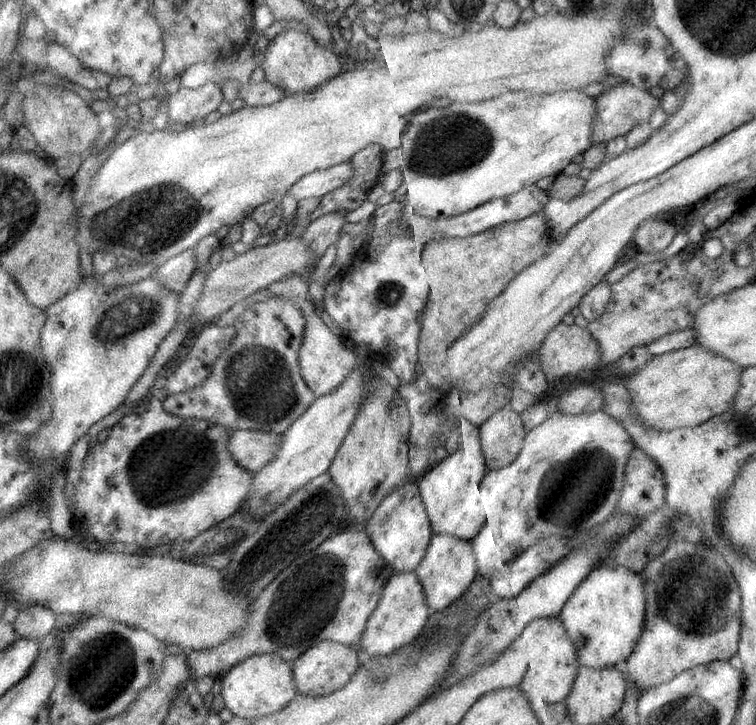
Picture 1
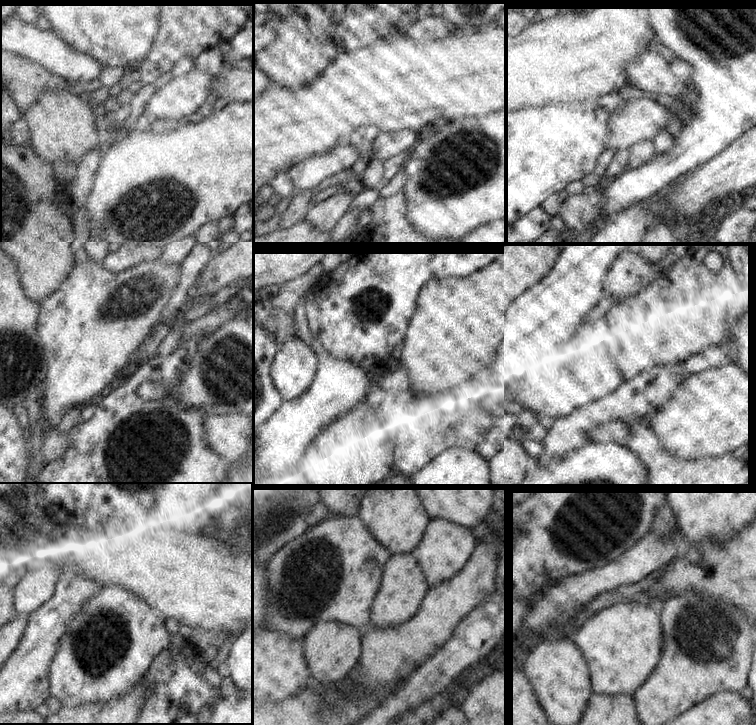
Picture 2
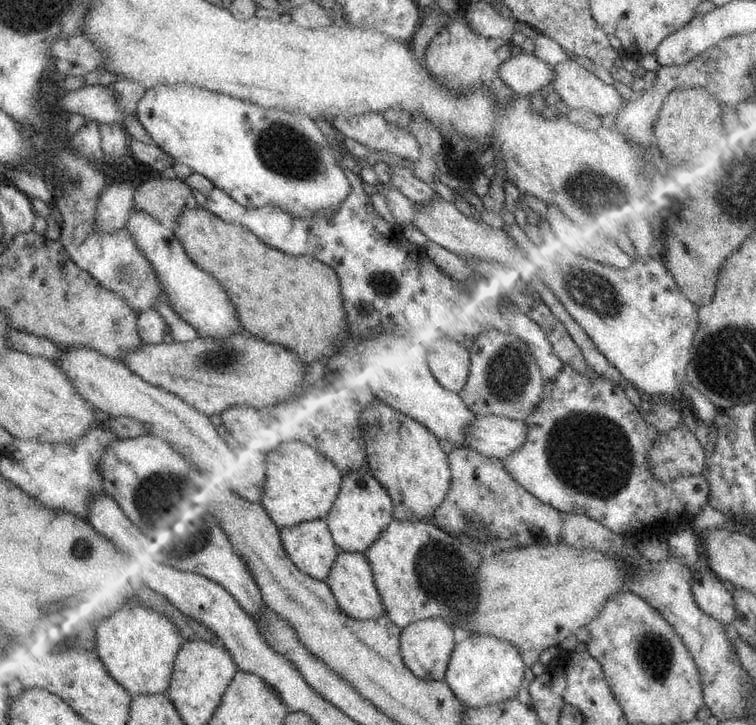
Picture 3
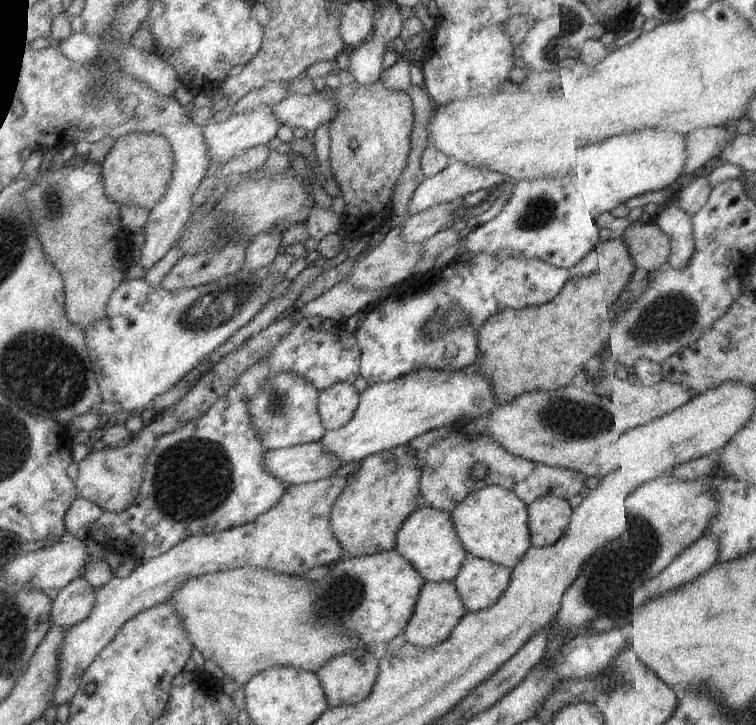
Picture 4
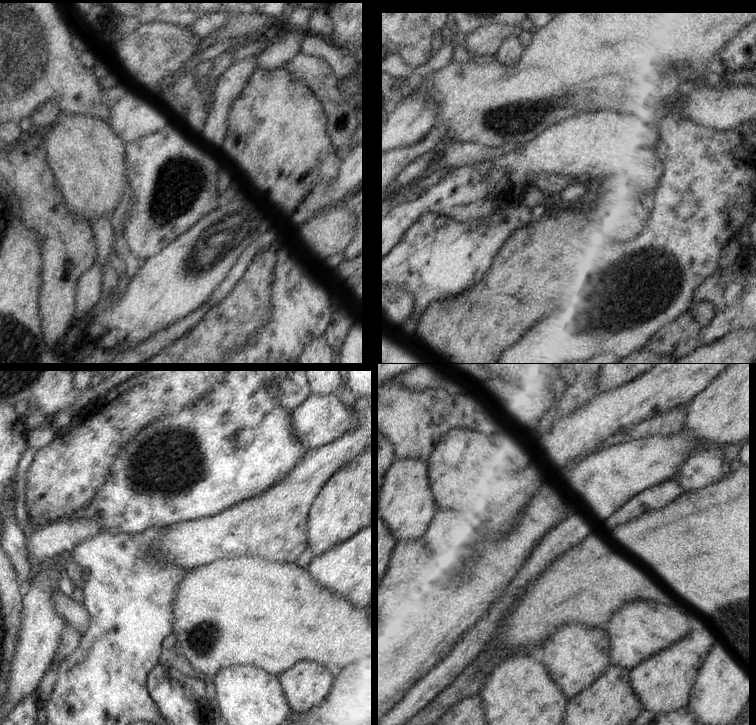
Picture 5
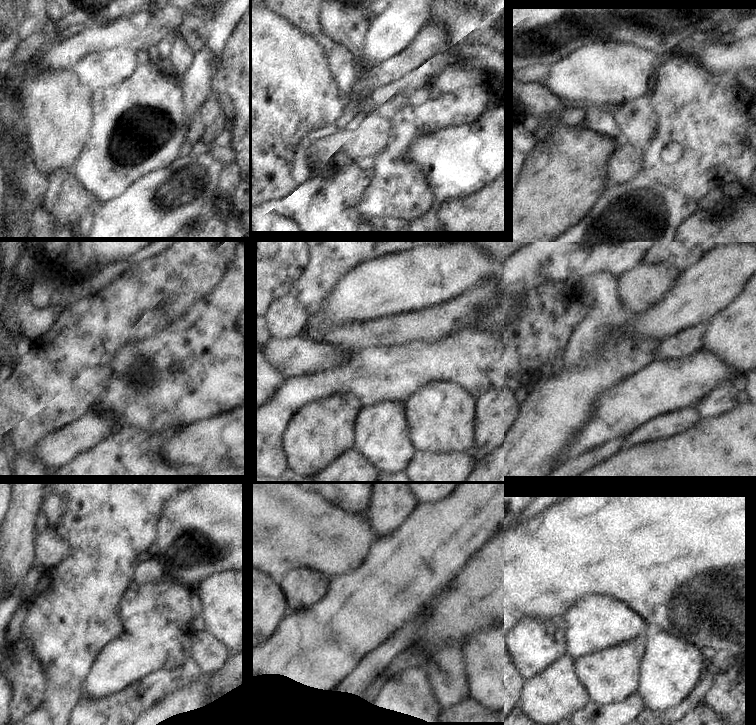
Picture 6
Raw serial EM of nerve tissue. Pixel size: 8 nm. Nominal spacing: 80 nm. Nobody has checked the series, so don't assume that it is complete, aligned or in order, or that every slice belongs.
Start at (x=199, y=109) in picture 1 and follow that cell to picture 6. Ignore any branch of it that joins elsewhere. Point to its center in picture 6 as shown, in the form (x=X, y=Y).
(x=99, y=69)

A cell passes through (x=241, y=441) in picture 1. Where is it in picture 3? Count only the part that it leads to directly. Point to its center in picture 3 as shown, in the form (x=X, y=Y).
(x=496, y=437)

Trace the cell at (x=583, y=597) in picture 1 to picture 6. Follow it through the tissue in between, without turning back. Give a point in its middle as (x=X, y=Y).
(x=592, y=624)

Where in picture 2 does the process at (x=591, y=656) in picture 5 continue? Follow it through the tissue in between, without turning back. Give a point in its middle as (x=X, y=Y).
(x=556, y=670)

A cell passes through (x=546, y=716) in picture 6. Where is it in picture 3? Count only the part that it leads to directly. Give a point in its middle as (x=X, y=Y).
(x=153, y=724)

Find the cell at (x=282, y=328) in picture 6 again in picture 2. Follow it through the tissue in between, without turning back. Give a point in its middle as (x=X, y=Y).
(x=294, y=366)

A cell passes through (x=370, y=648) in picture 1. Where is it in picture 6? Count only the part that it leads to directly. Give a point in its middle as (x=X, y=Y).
(x=392, y=500)

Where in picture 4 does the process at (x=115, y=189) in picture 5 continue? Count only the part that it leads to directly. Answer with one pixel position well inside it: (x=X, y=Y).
(x=136, y=167)

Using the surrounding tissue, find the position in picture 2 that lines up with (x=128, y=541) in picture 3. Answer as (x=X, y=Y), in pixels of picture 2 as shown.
(x=651, y=550)

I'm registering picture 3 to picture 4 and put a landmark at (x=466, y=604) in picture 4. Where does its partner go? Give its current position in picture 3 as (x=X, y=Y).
(x=321, y=570)

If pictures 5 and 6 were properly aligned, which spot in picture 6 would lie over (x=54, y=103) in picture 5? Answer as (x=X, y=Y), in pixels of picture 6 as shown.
(x=27, y=47)

